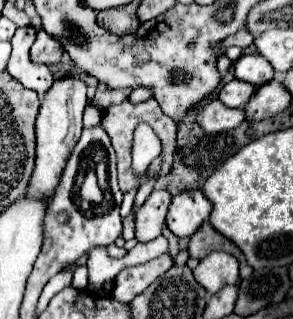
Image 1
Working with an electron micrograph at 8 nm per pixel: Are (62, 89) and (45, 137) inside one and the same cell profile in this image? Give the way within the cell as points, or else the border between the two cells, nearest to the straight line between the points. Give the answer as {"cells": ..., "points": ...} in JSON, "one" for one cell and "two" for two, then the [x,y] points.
{"cells":"one","points":[[60,115]]}

